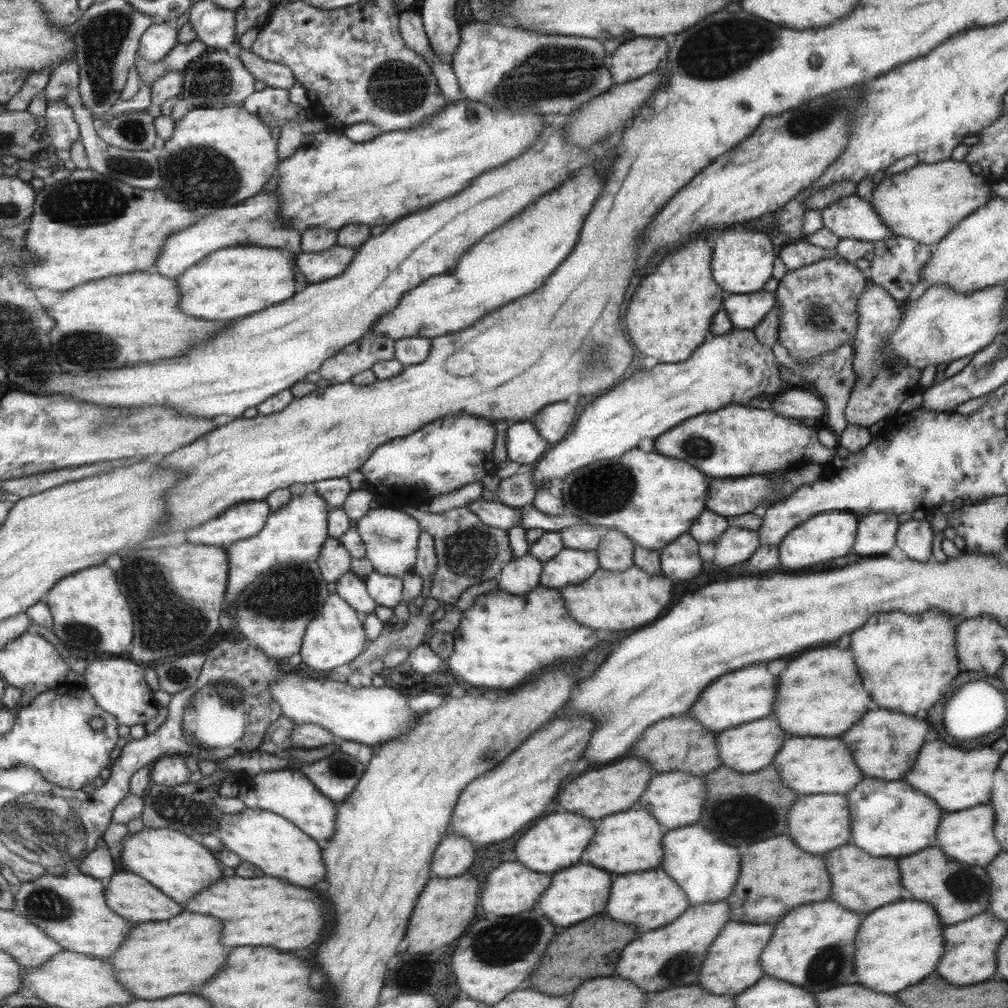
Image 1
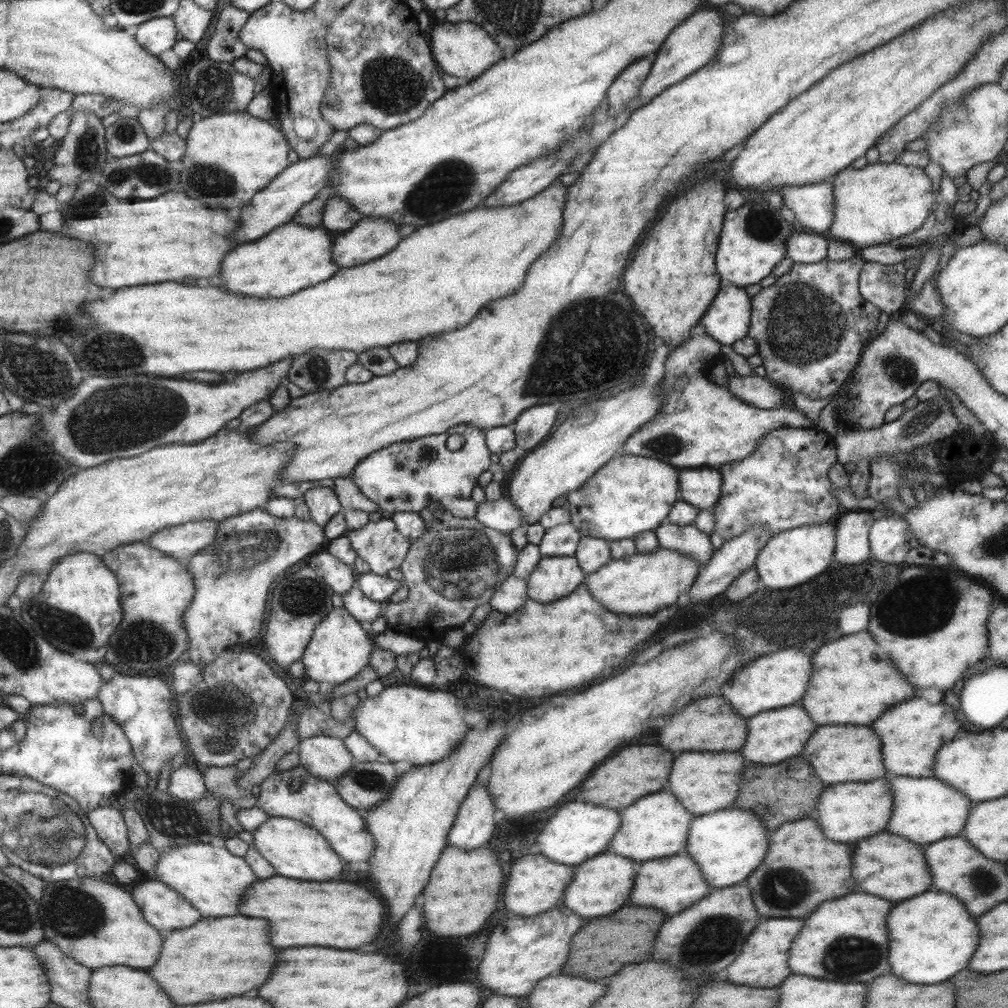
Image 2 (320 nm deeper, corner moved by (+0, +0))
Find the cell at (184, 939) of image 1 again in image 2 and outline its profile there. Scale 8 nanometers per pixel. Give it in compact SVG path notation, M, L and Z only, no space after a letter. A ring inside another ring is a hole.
M207 918L197 926L166 936L163 958L149 971L159 986L180 1006L243 996L263 984L275 968L277 948L269 944L269 922L265 918Z

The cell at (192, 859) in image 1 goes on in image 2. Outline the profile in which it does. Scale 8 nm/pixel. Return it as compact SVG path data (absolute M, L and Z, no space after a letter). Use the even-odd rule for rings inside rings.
M193 843L161 852L161 858L153 877L166 882L181 893L205 917L237 916L239 902L247 886L257 878L248 865L246 857L233 854L226 846L218 847L207 843Z

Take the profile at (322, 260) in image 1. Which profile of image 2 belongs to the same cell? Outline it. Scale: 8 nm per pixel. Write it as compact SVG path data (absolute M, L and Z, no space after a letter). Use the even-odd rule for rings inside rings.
M362 216L350 229L333 235L332 259L338 268L357 266L391 252L399 241L399 225L387 218Z

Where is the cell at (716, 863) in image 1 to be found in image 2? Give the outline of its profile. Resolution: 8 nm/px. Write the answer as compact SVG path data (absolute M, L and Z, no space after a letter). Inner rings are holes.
M725 808L713 814L694 817L689 825L685 851L699 865L711 888L737 884L759 866L769 846L767 830L761 822L753 812L739 808Z

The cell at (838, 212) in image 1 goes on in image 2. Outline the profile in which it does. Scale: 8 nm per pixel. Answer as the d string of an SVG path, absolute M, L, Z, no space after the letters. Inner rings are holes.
M825 181L783 185L779 190L783 205L809 232L826 235L834 215L832 186Z

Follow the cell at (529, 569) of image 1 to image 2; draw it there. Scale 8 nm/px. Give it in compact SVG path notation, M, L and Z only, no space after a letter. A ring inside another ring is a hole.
M511 574L489 599L490 608L501 614L511 614L524 606L527 582Z

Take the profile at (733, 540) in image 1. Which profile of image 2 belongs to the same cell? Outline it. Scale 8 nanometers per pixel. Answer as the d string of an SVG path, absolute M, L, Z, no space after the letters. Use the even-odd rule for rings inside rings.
M663 522L652 532L657 537L659 547L671 549L693 557L698 563L705 564L713 552L709 536L700 532L692 524L677 526Z

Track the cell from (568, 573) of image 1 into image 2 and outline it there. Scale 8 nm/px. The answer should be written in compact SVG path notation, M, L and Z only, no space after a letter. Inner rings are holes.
M542 556L526 579L528 599L553 602L583 583L584 575L574 556Z

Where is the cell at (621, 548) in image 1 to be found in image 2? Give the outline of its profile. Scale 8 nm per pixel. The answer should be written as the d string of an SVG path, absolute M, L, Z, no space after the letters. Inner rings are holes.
M581 537L574 557L584 577L587 577L601 566L605 566L606 562L611 559L608 541L599 538Z

